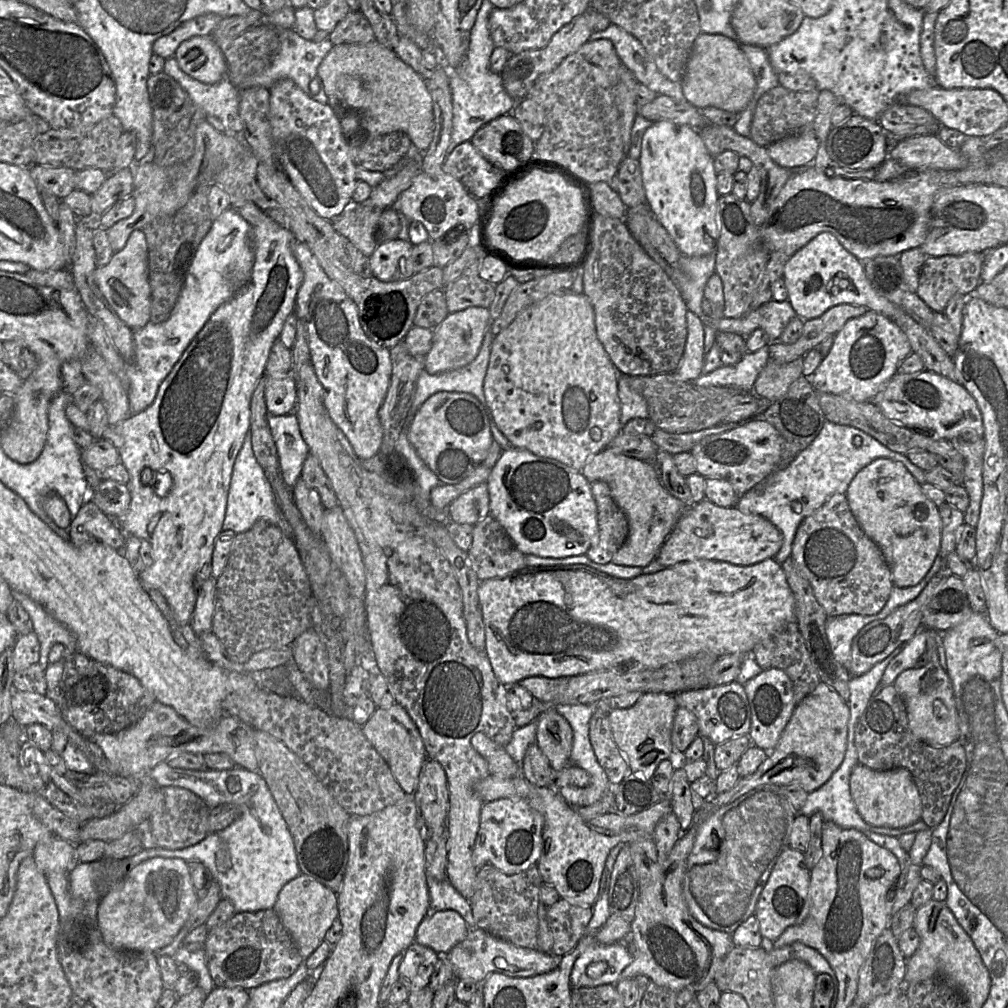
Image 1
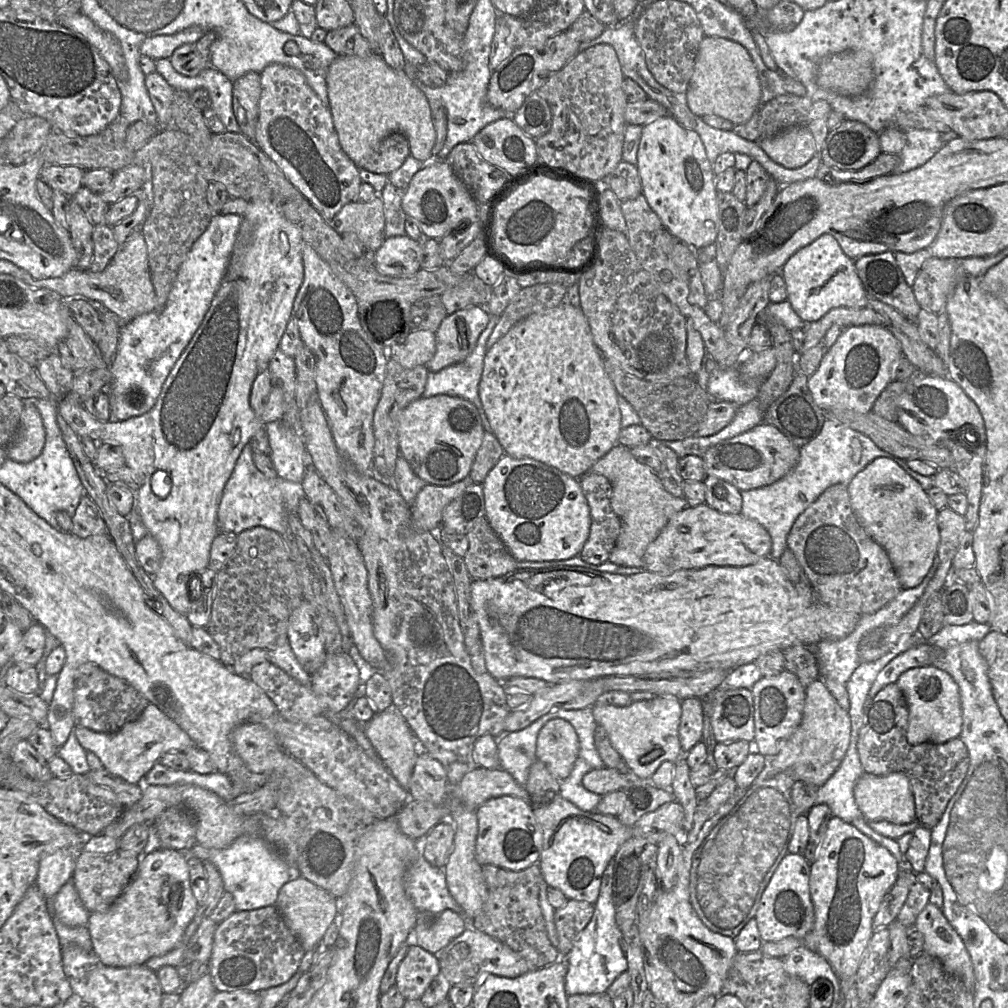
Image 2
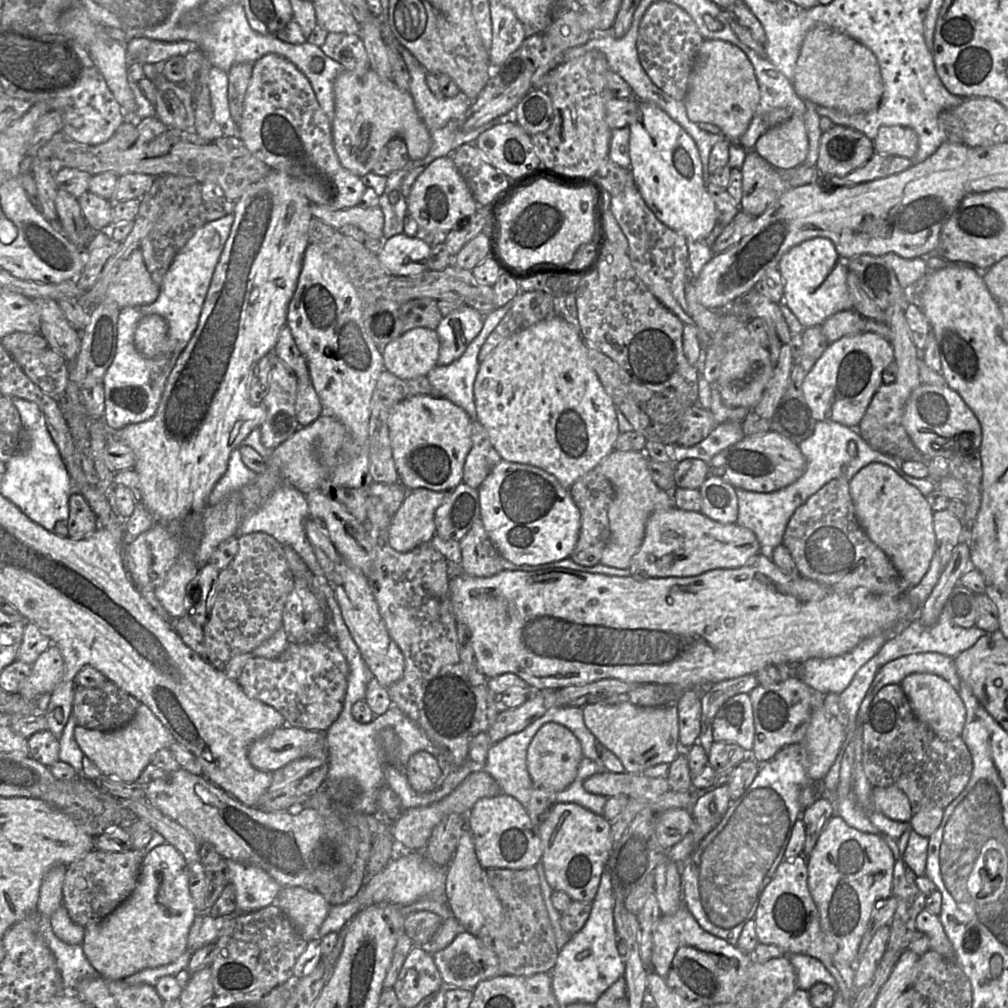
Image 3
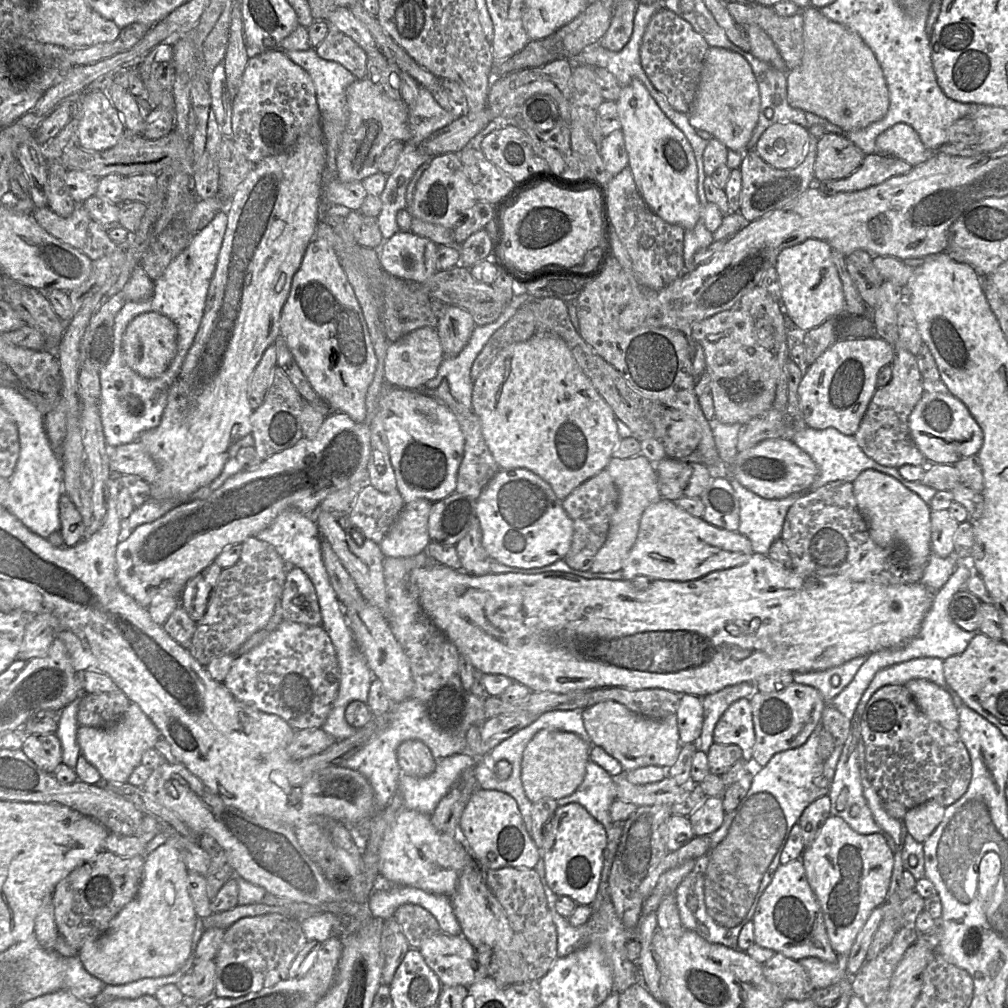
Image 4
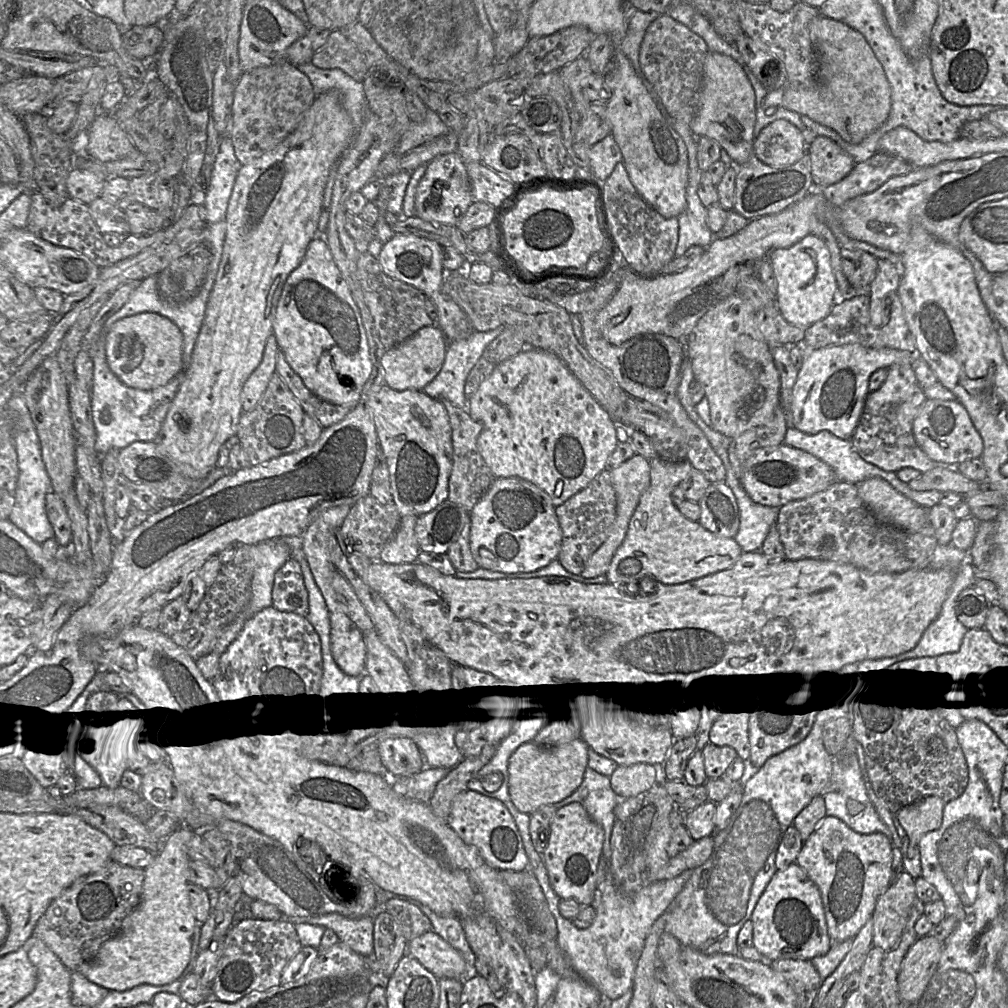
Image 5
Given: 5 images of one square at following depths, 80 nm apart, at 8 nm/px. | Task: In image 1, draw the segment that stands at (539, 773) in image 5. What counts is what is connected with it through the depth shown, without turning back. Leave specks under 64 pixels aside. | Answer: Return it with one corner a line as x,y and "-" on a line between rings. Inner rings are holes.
555,707
544,710
538,716
535,742
554,771
561,770
570,762
573,730

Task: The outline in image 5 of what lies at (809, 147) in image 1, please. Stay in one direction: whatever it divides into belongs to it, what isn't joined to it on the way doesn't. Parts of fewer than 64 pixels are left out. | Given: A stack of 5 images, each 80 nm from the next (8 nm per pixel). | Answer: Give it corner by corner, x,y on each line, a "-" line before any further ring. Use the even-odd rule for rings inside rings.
776,120
763,128
754,139
754,155
762,163
783,168
798,162
805,153
802,132
786,120

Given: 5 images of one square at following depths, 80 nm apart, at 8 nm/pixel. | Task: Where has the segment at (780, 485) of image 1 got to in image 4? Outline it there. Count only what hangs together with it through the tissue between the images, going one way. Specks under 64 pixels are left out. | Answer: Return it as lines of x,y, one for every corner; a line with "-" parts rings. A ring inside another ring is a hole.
806,427
804,430
799,431
793,436
792,442
805,451
814,460
819,469
818,475
809,491
814,491
829,482
837,480
853,483
861,472
867,469
874,469
897,479
906,488
920,496
920,498
928,505
937,492
934,488
923,485
920,482
906,480
901,476
898,468
878,464
863,452
854,436
844,435
833,427
826,429
-
733,476
728,480
739,502
737,531
750,540
754,552
767,555
772,543
781,536
789,508
805,493
765,499
743,487

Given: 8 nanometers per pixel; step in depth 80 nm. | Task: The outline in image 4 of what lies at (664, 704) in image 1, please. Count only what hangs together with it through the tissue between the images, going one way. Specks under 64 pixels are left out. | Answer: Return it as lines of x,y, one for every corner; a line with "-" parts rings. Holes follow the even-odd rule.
615,701
599,702
582,710
584,728
590,743
604,749
615,758
624,771
645,766
672,766
682,746
676,714
655,720
643,717

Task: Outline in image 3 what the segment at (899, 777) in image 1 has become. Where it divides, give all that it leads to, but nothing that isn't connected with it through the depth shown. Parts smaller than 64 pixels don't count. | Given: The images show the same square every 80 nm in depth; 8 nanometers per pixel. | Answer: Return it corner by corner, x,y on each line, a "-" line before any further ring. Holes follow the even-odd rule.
897,786
873,787
872,808
887,818
909,823
914,811
907,795

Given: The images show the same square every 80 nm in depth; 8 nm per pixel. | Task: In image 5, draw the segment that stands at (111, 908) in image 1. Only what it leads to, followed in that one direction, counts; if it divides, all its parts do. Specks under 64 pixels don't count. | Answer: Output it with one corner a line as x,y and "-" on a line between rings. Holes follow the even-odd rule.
182,824
164,840
161,849
154,855
154,861
144,869
142,894
138,906
125,917
118,932
100,946
96,957
79,966
78,971
89,981
110,991
126,991
140,984
167,985
181,976
190,961
196,924
188,892
188,843
193,832
197,831

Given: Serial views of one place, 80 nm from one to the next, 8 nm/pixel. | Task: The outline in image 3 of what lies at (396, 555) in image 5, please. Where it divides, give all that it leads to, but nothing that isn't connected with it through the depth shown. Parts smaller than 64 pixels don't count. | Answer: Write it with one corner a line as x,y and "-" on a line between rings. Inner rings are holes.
425,488
409,491
388,528
390,546
404,553
429,542
435,534
435,511
447,494

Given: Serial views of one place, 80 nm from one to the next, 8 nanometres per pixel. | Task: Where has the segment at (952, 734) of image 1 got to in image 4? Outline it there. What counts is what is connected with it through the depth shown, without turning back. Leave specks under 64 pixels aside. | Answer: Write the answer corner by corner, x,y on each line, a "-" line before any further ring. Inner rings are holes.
926,679
909,680
905,687
919,709
931,720
946,729
959,727
959,714
951,694
934,682

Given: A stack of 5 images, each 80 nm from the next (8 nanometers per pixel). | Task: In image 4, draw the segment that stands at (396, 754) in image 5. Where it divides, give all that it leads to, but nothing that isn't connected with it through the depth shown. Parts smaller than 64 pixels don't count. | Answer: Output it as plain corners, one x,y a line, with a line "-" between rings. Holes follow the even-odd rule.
406,740
399,745
397,761
401,773
414,778
429,776
437,765
430,750
416,740

